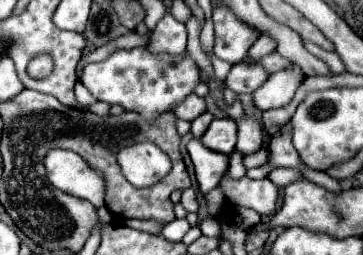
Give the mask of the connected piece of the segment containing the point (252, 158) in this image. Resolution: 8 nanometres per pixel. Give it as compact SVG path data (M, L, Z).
M262 147L256 155L248 155L248 157L244 157L244 167L246 167L246 169L262 167L266 161L268 161L268 153L266 153L266 149Z

